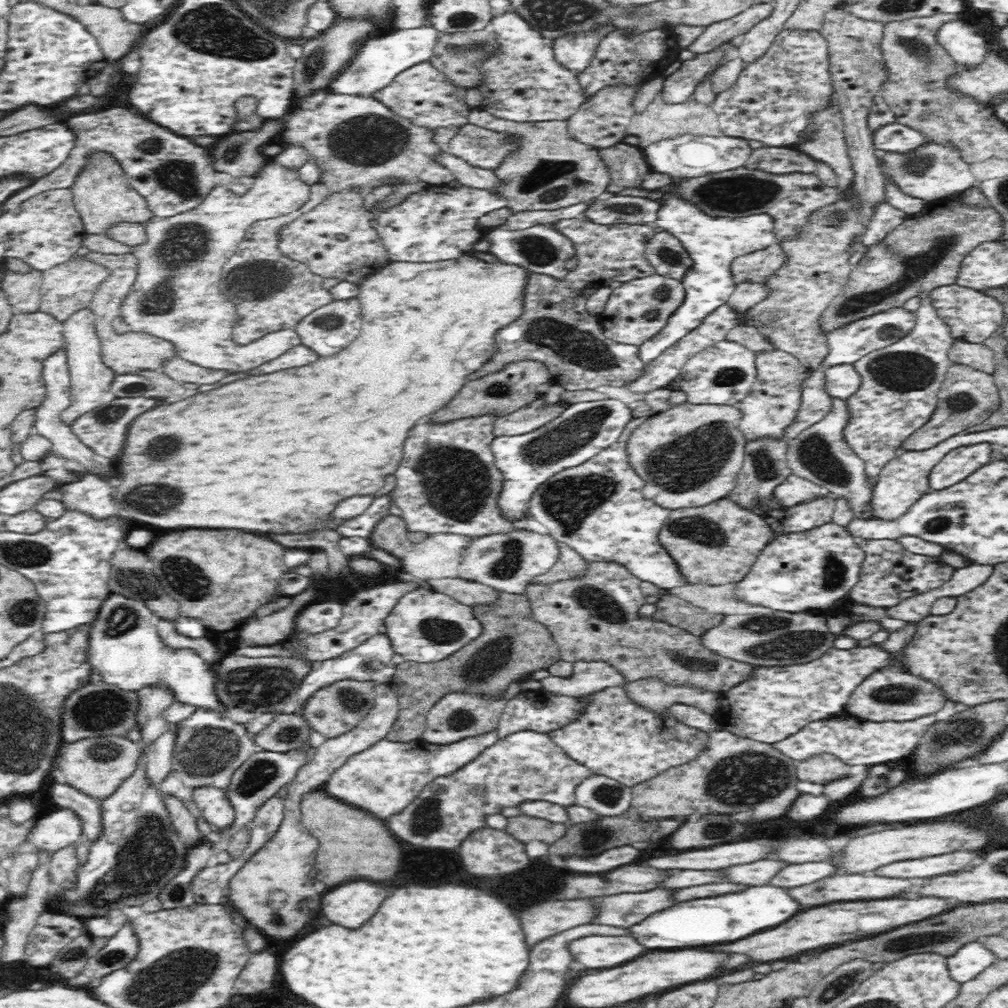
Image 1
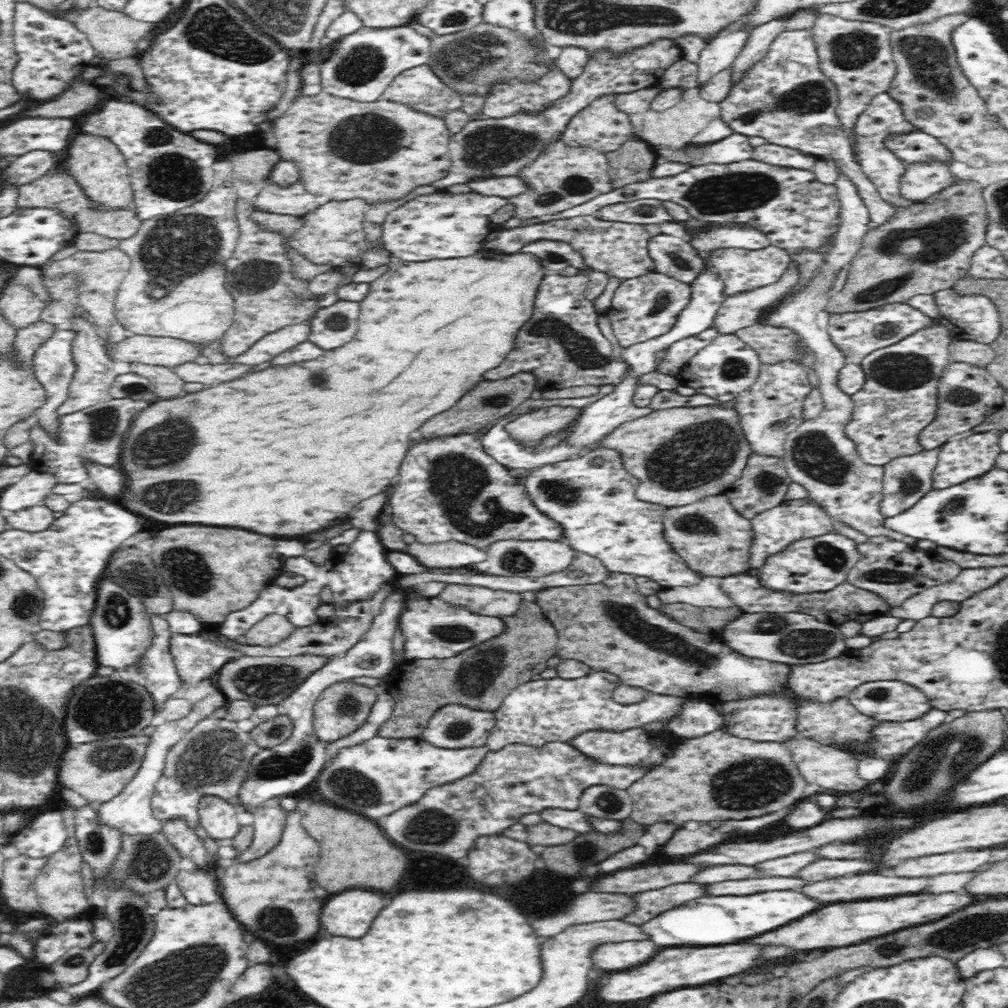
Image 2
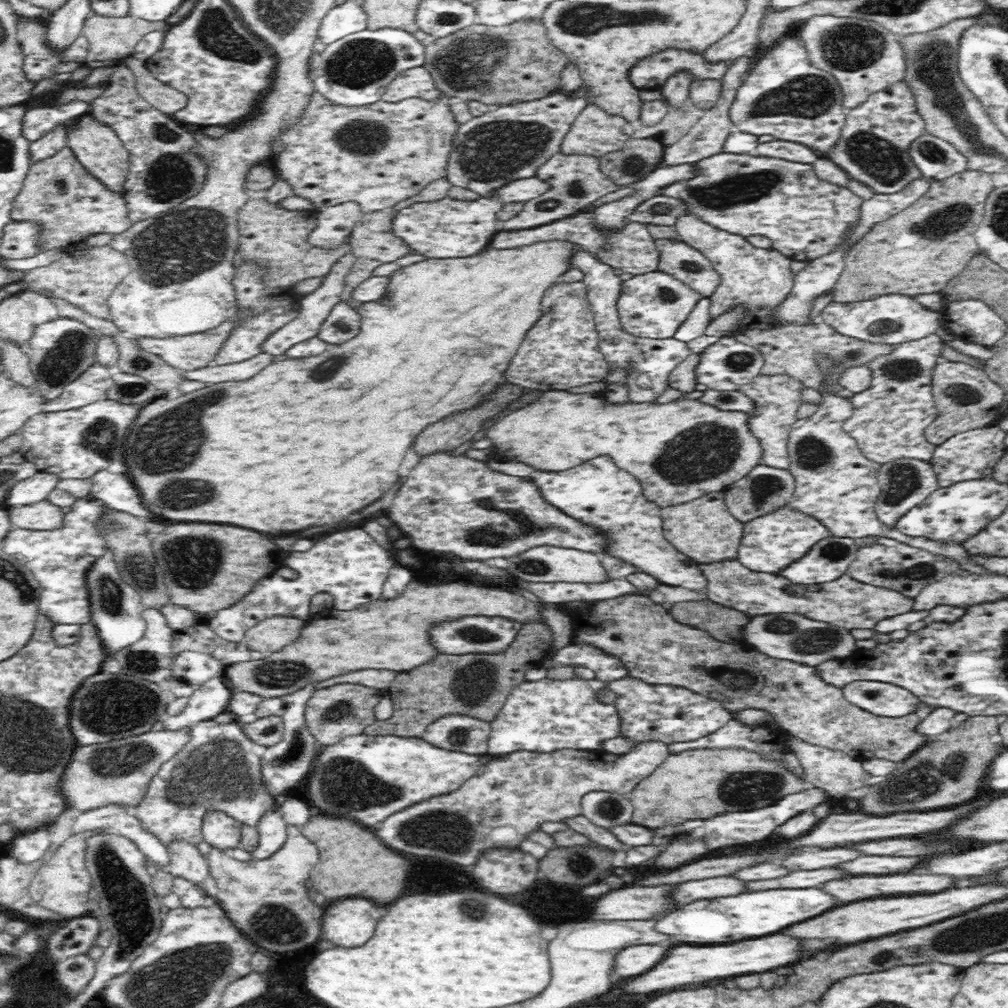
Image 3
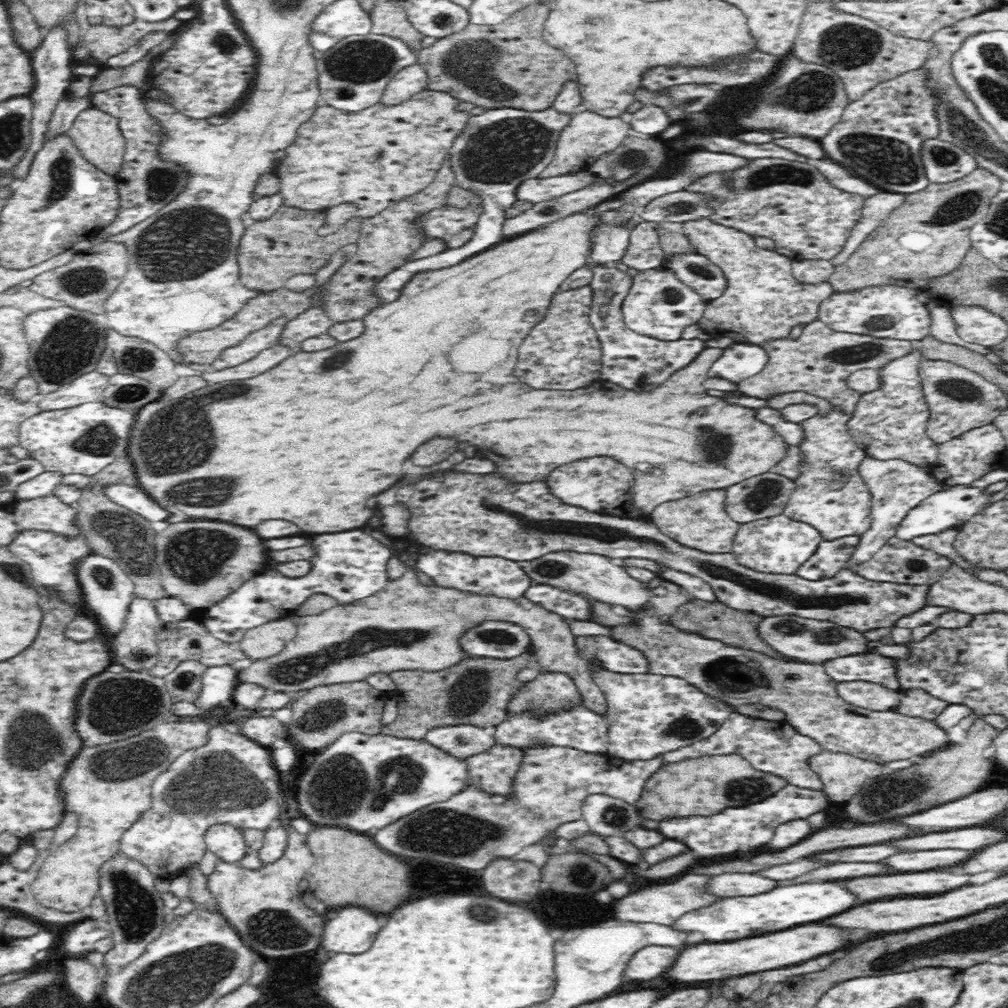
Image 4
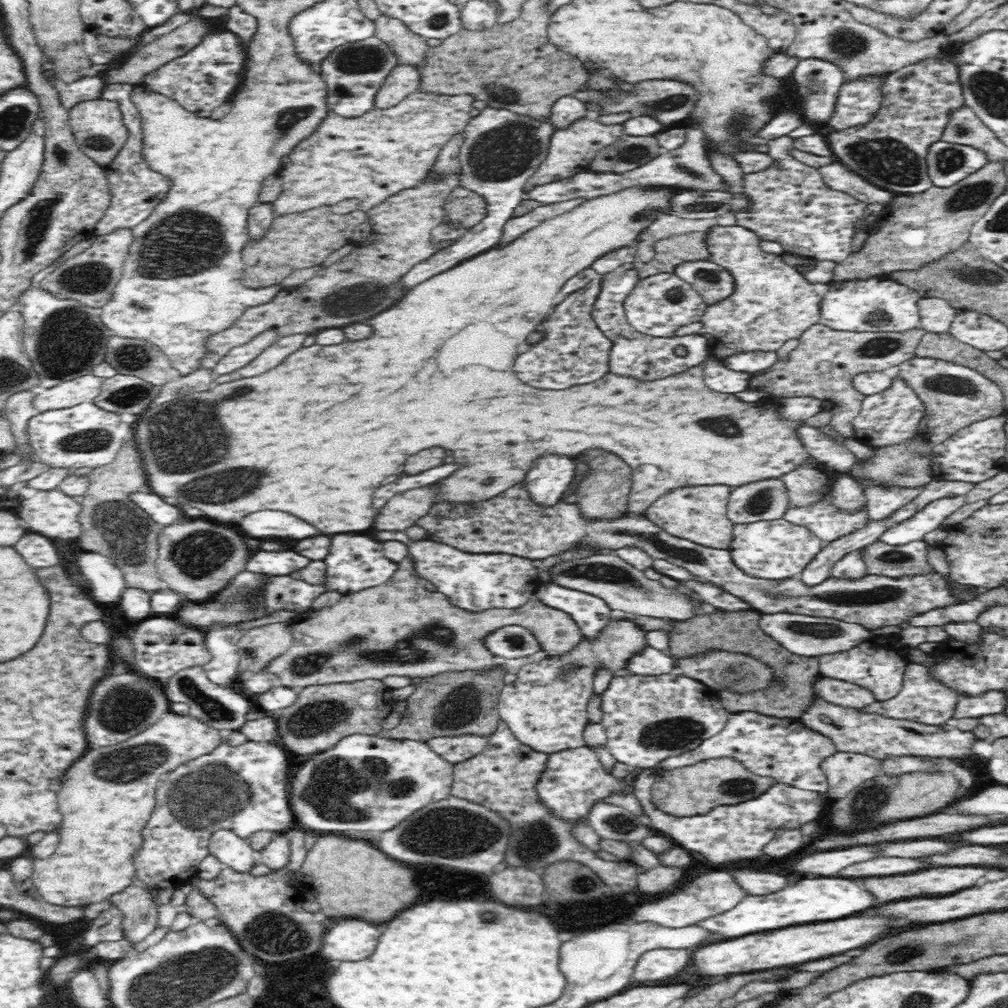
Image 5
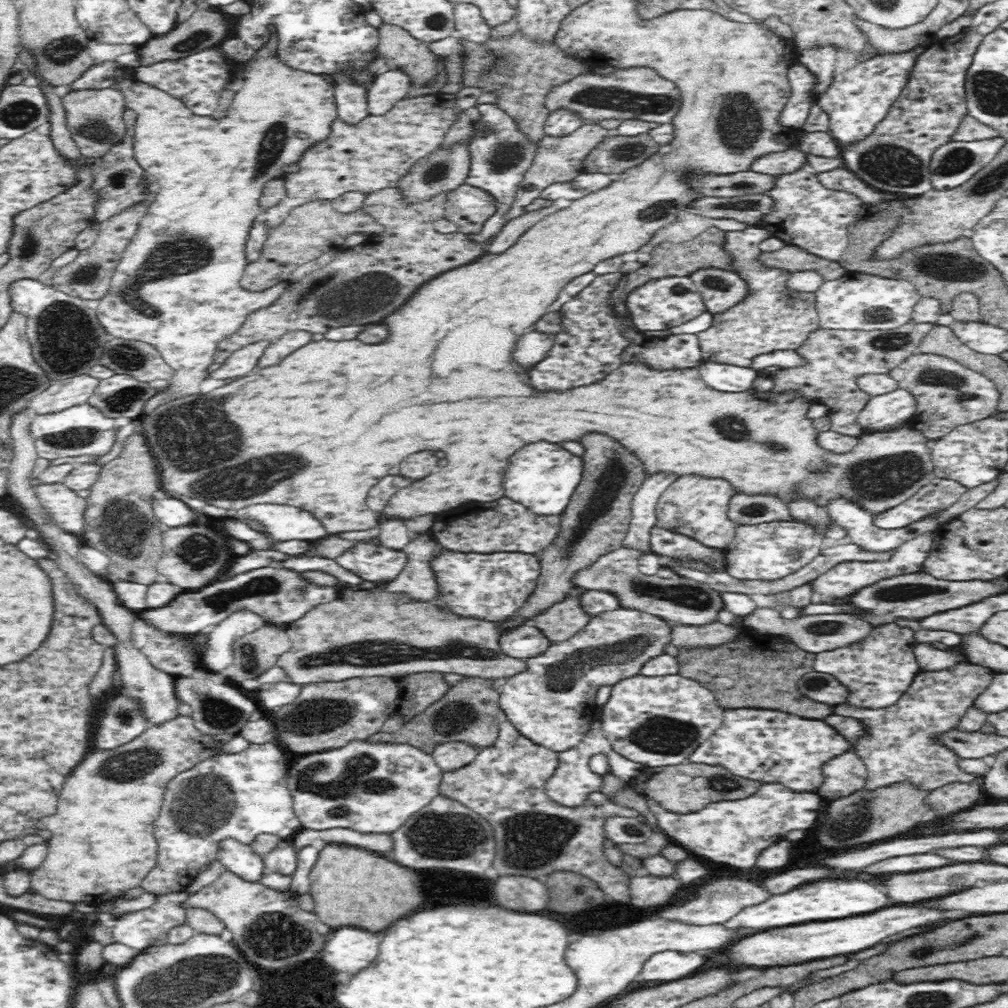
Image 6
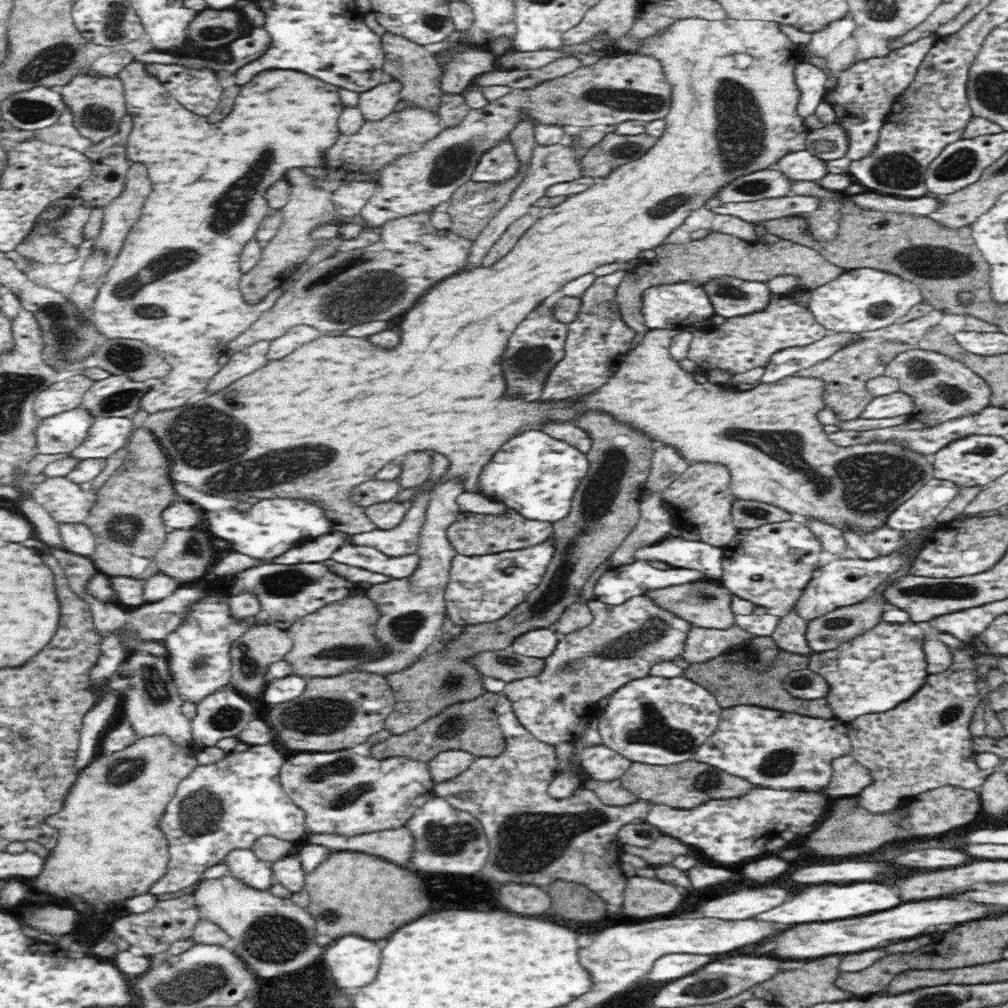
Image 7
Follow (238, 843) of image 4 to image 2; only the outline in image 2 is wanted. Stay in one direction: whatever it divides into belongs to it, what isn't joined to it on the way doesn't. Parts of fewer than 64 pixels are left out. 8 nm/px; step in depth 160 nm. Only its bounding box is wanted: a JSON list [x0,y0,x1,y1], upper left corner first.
[197,795,242,840]

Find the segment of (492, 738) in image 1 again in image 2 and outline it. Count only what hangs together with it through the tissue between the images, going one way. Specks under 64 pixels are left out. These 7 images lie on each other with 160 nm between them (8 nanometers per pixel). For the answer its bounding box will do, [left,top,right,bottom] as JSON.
[318,735,488,820]

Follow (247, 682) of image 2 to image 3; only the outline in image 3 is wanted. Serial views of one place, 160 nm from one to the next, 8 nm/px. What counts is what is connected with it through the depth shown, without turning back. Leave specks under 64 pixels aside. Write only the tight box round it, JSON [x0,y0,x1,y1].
[222,580,545,699]

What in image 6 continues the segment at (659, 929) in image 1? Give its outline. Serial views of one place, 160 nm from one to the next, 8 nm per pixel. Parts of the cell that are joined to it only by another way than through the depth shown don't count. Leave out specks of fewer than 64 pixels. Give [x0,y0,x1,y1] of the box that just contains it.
[722,878,888,930]

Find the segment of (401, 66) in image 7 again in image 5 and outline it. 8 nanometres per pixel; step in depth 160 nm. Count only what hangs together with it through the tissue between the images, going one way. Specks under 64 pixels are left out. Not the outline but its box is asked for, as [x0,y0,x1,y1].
[375,13,430,65]

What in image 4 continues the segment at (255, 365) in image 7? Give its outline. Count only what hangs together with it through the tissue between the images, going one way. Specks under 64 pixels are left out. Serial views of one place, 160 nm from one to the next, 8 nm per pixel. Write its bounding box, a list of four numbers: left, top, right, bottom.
[211,316,287,370]

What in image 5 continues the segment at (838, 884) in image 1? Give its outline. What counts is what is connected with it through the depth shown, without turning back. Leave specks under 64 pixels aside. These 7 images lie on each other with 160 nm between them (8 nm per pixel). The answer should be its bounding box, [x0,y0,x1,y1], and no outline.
[862,866,986,902]

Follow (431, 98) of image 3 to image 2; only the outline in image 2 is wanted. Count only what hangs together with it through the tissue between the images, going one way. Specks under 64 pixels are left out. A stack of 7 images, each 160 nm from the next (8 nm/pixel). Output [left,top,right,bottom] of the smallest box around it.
[381,65,464,118]

